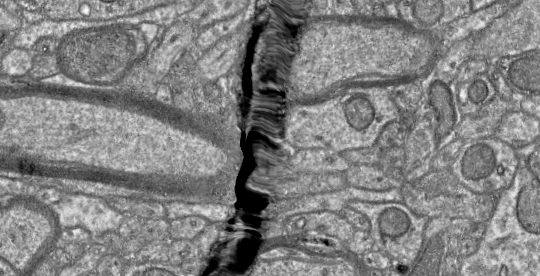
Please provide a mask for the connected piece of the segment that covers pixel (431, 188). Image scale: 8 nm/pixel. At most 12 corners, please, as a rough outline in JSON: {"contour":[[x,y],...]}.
{"contour":[[431,170],[400,188],[427,218],[485,223],[499,192],[476,193],[449,170]]}

